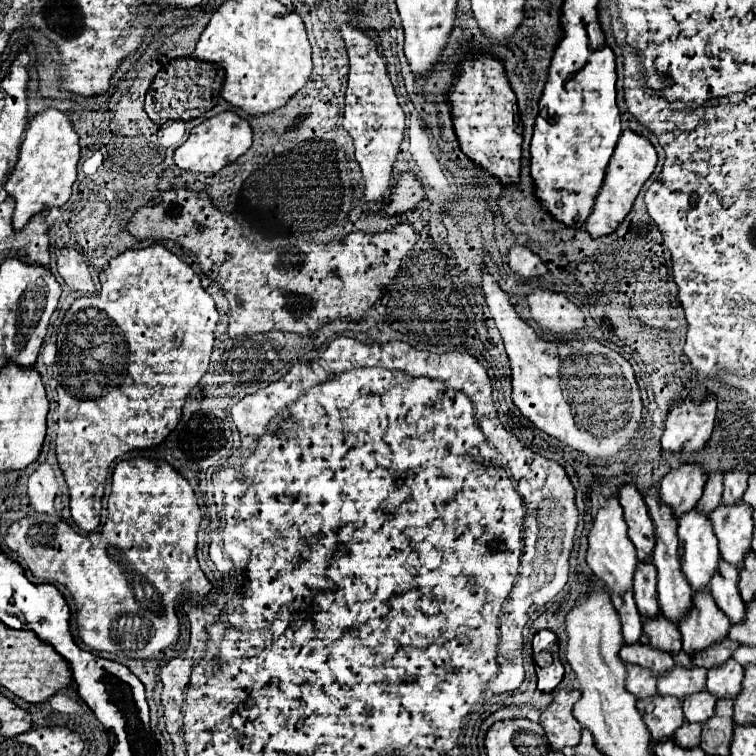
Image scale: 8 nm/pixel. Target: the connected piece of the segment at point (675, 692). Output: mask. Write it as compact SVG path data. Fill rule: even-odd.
M674 666L672 672L658 678L658 694L660 696L676 696L684 700L686 696L698 694L706 690L706 668L694 668L686 670L680 666Z

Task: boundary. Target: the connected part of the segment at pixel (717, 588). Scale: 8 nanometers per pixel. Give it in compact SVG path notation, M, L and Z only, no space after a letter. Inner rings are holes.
M724 560L718 566L710 582L710 592L718 604L718 608L730 618L732 624L740 624L746 618L746 604L742 596L738 596L738 568L726 564Z

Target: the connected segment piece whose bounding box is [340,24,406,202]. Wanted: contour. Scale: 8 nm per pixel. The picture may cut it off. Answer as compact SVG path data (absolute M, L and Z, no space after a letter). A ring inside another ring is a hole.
M340 26L342 38L348 48L350 58L350 74L348 74L348 90L346 90L346 112L344 112L344 130L352 136L356 148L356 160L360 164L364 176L364 196L368 202L382 202L390 192L390 174L400 152L400 142L404 138L404 112L398 104L396 92L386 76L386 64L376 50L372 38L356 30L354 26Z

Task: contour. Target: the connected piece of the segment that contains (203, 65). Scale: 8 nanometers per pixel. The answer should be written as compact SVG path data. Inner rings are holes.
M176 58L170 60L152 80L146 92L144 110L148 118L156 124L164 124L168 120L192 120L216 106L222 84L224 84L222 66L212 62L200 62L196 58Z

